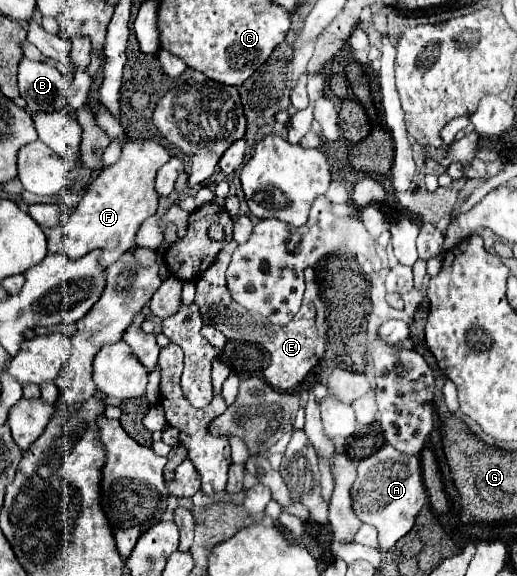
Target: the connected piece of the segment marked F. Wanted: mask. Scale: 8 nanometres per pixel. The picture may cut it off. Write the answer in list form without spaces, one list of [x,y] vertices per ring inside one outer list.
[[[138,139],[124,143],[120,159],[114,165],[102,169],[102,173],[86,187],[82,201],[70,215],[66,225],[64,253],[70,259],[78,259],[94,249],[100,249],[100,263],[108,267],[124,251],[128,251],[134,245],[142,221],[156,213],[160,195],[154,189],[154,177],[168,159],[170,153],[156,141]]]

